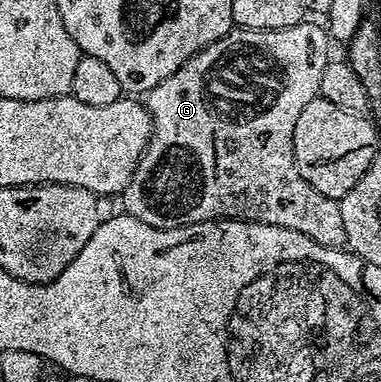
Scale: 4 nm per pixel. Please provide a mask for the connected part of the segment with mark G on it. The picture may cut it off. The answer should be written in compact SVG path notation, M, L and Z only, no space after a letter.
M303 22L296 26L288 26L284 30L268 30L267 32L261 32L259 28L235 26L230 29L229 34L223 40L212 42L188 62L184 62L180 70L164 78L164 82L152 86L152 90L144 96L146 113L150 115L150 141L128 186L120 194L120 201L122 200L123 206L126 207L123 208L125 215L136 218L153 228L183 228L189 224L203 224L209 220L250 220L254 224L267 224L280 226L284 230L296 230L296 234L304 234L312 238L312 242L325 248L342 248L346 243L346 238L339 201L320 194L308 182L304 182L294 161L294 147L292 146L296 118L300 118L308 102L319 99L320 78L324 78L324 66L332 58L330 47L332 47L330 33L321 23Z

